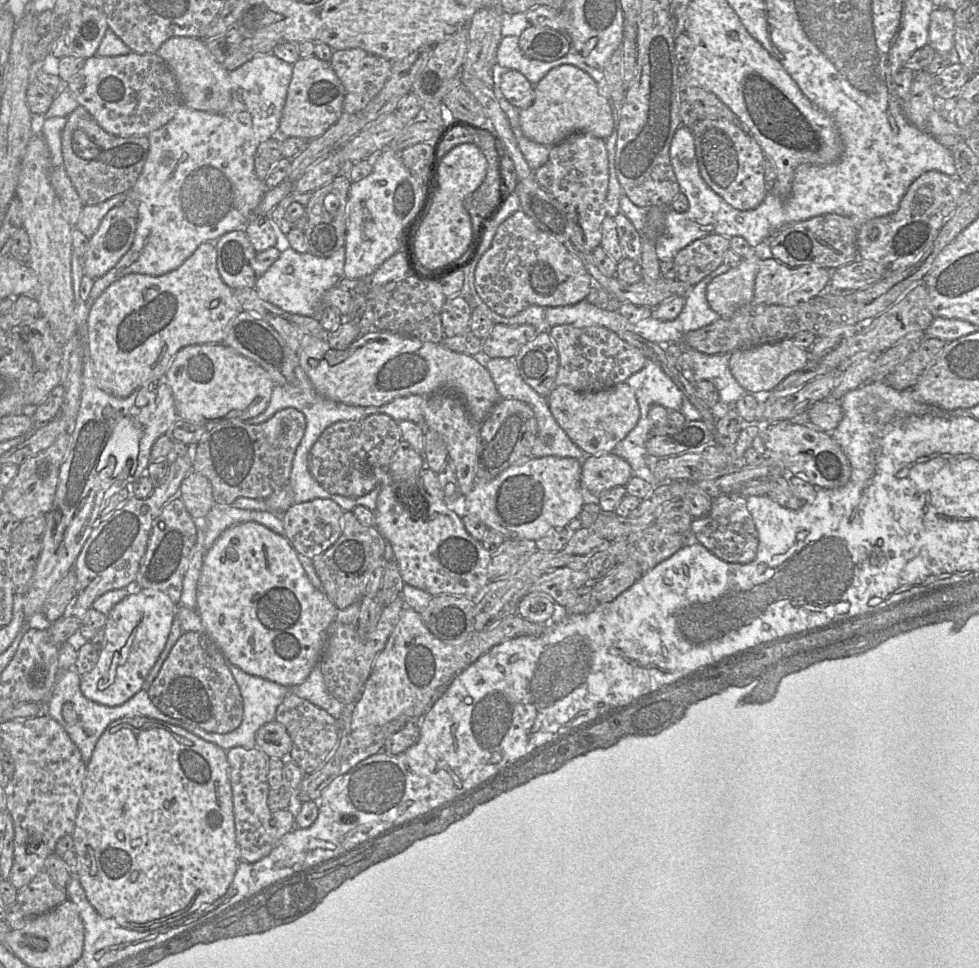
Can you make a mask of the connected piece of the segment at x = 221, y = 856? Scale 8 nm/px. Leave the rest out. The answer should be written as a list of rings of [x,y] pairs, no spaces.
[[[135,716],[135,717],[125,717],[119,720],[112,722],[101,735],[98,740],[95,749],[93,751],[92,757],[87,762],[86,767],[86,777],[84,779],[84,791],[82,794],[82,798],[80,801],[80,808],[76,818],[75,828],[72,833],[73,841],[74,841],[74,851],[77,854],[78,858],[78,873],[77,877],[85,891],[87,899],[93,908],[103,917],[114,919],[119,925],[123,927],[127,927],[130,929],[141,929],[146,926],[161,926],[163,925],[161,921],[168,916],[173,915],[185,915],[185,914],[195,914],[197,910],[203,908],[210,908],[215,901],[221,898],[228,890],[235,873],[239,867],[240,862],[242,861],[239,854],[239,846],[236,840],[236,829],[235,829],[235,819],[234,819],[234,806],[233,806],[233,795],[232,795],[232,787],[229,777],[229,763],[227,760],[227,753],[220,746],[205,741],[200,737],[178,727],[176,725],[172,725],[166,723],[164,721],[160,721],[157,719],[145,717],[145,716]]]

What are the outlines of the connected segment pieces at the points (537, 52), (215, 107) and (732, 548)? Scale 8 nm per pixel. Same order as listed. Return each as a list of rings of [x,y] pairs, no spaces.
[[[530,24],[519,36],[521,52],[531,59],[554,61],[565,56],[570,46],[570,39],[564,32],[549,27]]]
[[[175,36],[161,44],[157,53],[174,73],[182,104],[189,108],[210,113],[221,113],[231,103],[229,71],[218,62],[199,37]]]
[[[739,493],[721,495],[712,499],[710,511],[703,517],[693,519],[690,537],[698,542],[721,560],[729,563],[746,564],[757,554],[758,533],[747,509],[745,497]]]

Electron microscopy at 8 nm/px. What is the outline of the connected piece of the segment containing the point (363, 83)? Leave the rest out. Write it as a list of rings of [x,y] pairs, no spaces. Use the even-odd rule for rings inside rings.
[[[360,48],[334,51],[329,61],[345,89],[343,113],[363,109],[383,88],[391,62]]]

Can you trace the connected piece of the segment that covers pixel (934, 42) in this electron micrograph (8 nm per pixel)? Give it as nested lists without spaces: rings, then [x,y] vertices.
[[[934,8],[929,24],[928,44],[937,53],[953,53],[955,28],[954,11],[947,8]]]

